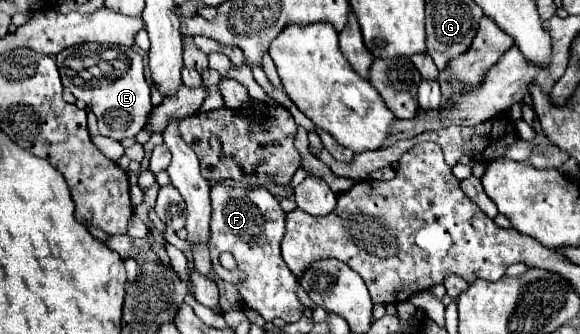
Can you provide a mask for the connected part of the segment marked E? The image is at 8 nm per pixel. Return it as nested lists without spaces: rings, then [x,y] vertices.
[[[85,43],[63,49],[61,53],[57,53],[55,61],[63,85],[97,115],[101,135],[111,137],[115,141],[123,141],[143,131],[153,105],[151,87],[143,75],[143,59],[135,49]]]

